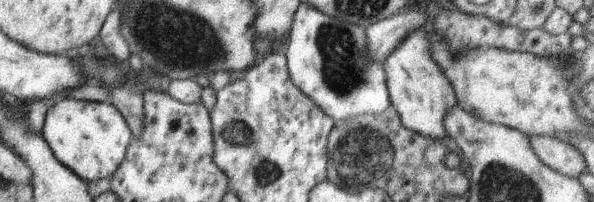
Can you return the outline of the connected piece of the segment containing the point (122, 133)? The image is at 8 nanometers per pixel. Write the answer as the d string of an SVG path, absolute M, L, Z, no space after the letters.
M68 96L50 107L43 135L64 166L92 182L115 175L127 158L134 133L126 117L112 102L76 100Z

